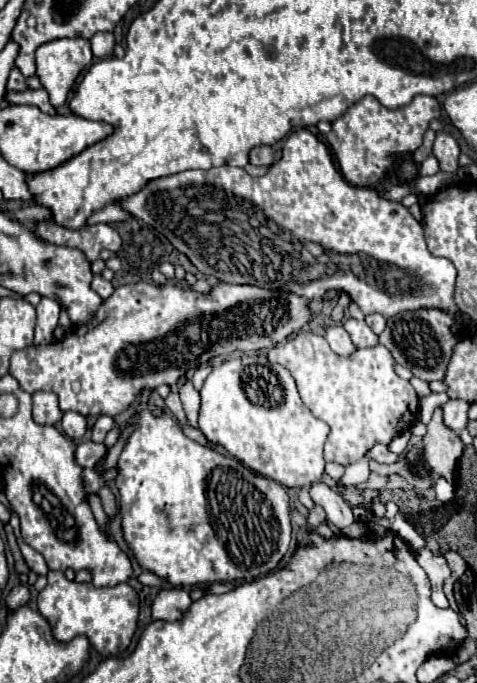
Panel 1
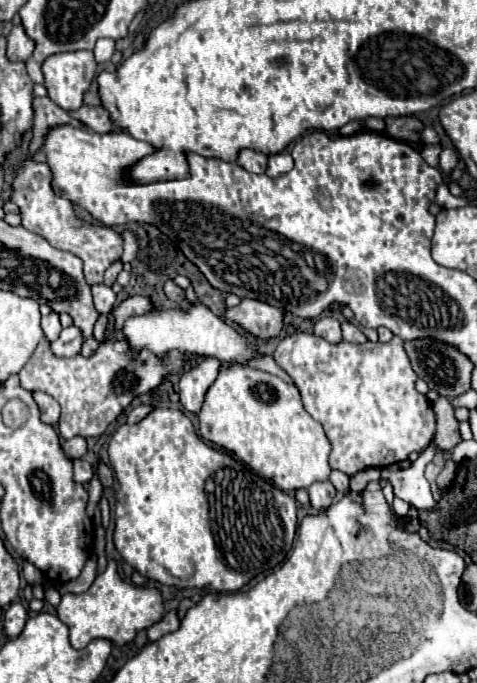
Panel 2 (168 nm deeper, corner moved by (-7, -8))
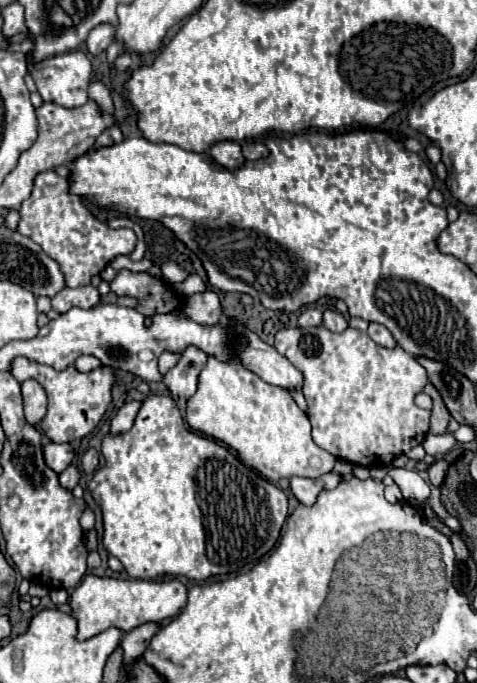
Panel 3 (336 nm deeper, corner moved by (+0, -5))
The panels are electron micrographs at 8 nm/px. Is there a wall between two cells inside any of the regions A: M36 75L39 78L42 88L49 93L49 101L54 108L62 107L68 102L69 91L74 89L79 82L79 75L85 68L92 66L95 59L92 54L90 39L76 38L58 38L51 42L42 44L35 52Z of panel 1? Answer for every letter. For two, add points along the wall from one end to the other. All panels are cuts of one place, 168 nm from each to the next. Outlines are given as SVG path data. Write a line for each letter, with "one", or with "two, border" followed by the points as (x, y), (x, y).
A: one

